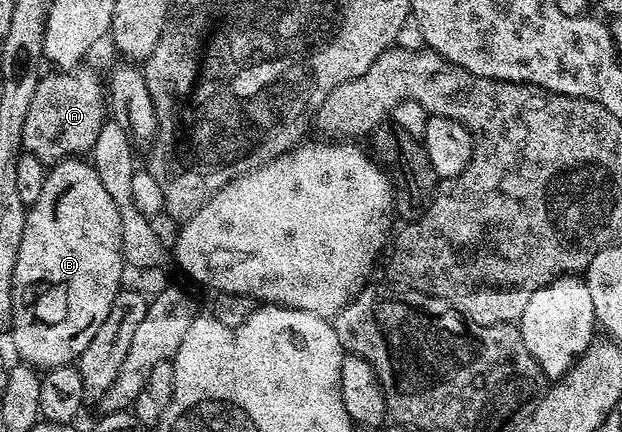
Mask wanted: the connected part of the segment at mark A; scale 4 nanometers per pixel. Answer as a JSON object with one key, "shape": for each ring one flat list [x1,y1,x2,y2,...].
{"shape":[[84,69,45,73,36,85,34,100,30,100,30,112,26,112,26,124,22,124,20,145,39,162,55,164,69,156,83,155,91,151,98,139,99,130,106,121,106,90,102,78,94,71]]}

